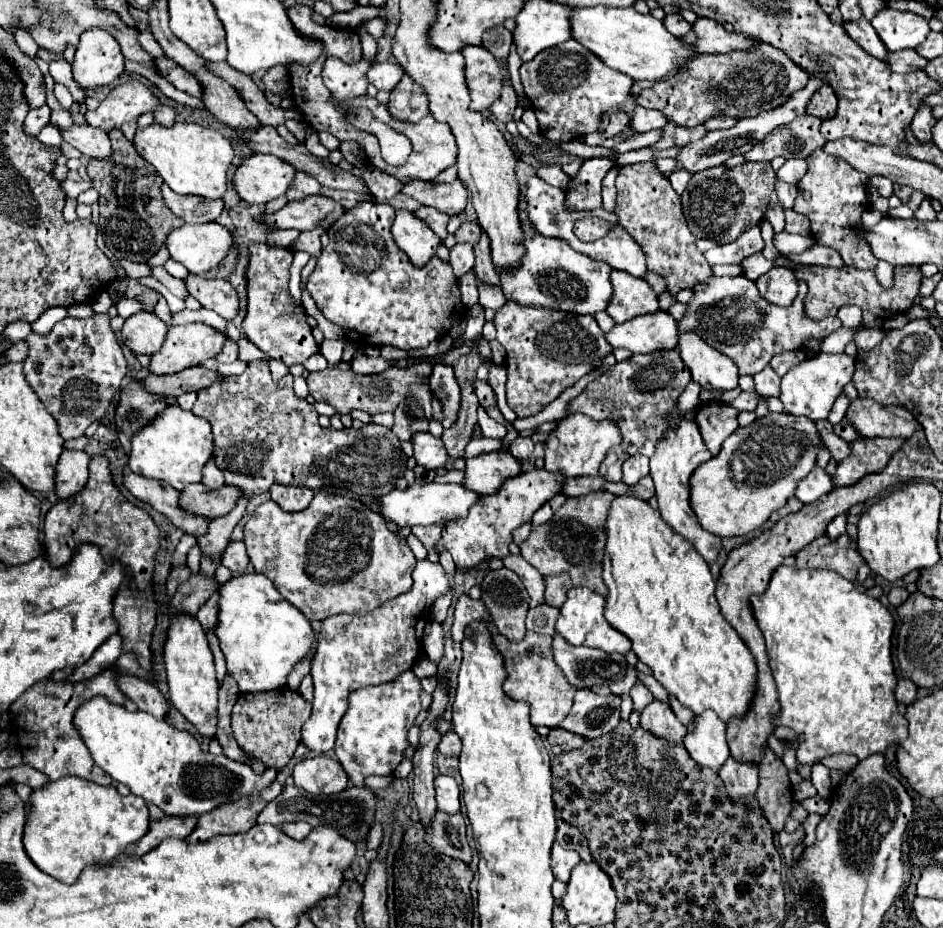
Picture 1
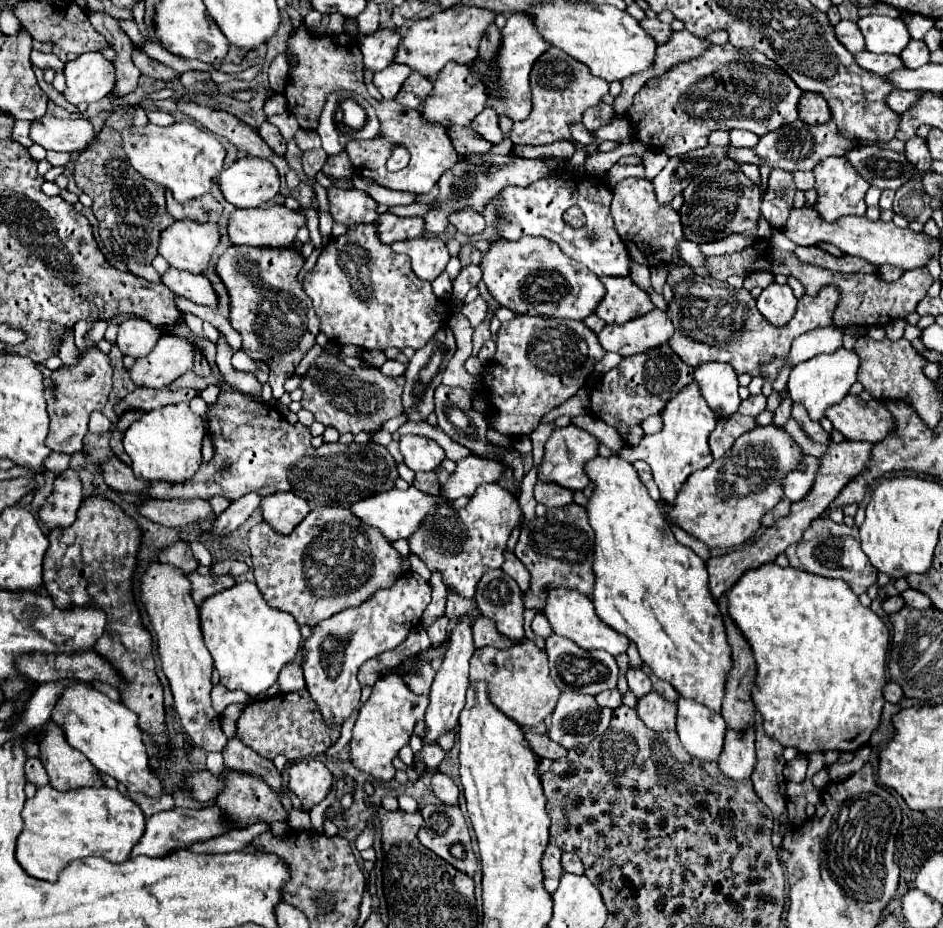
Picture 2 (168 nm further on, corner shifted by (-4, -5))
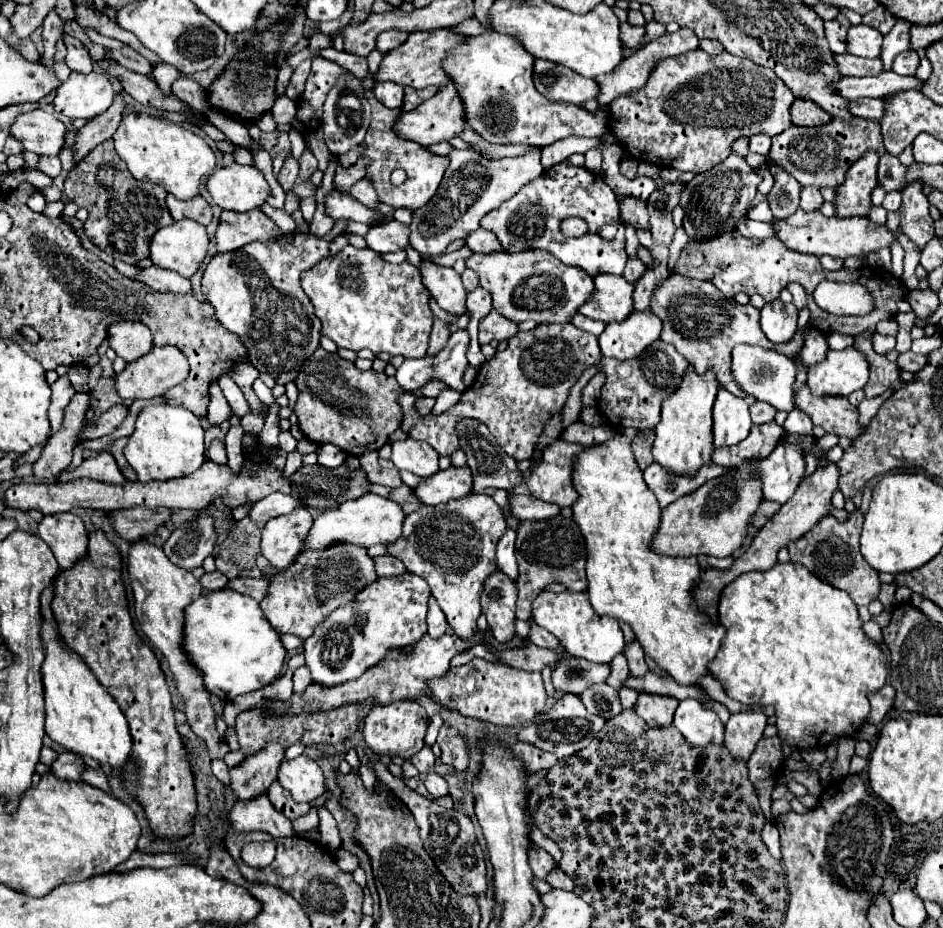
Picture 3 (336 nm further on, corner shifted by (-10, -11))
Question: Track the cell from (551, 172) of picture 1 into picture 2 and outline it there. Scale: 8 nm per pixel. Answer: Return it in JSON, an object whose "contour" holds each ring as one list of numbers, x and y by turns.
{"contour":[[490,155,482,159,482,163,466,163,466,161,458,161,454,167,450,167,438,181,440,185,440,193,430,201,430,211,426,215,422,215,424,219,424,233,426,235,436,235,440,237,446,227,448,227,448,217,456,211,462,211,466,207,470,207,476,213,482,213,486,209,486,205,508,185,518,185,518,187,526,187,542,177,546,177,548,167,542,161,532,161,532,159,514,159,510,155]]}

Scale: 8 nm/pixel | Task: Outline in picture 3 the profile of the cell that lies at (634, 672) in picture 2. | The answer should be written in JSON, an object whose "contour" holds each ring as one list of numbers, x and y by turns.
{"contour":[[634,641,632,645,626,645,624,655,628,659,628,667,630,667,632,677,640,677,640,675,646,675,648,673,648,665,646,665,646,659,644,659,644,651,642,651,642,647,640,647,638,641]]}

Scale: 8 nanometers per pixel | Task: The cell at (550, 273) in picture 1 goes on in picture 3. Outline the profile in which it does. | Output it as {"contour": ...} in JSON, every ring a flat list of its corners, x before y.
{"contour":[[548,251,474,253,466,261,466,267,478,273,480,285,492,295,492,307,516,323,526,319,532,319,538,325,570,323,572,315,578,313,578,307,594,295,594,279,590,275,584,275,578,267,560,263,554,255,548,255]]}

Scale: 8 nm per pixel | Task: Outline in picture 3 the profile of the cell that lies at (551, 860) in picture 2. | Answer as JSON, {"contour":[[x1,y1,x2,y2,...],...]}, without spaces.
{"contour":[[530,847,528,855,530,855,530,867,532,867,532,871,538,879,546,879,548,873,558,867,554,857,550,853,546,853,544,849,540,849,540,847]]}

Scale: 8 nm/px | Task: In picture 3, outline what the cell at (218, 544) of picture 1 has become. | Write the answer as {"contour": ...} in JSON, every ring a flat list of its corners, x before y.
{"contour":[[272,493,264,499,260,499,256,505,252,505,248,517,252,521,260,521,260,523,266,523,268,519,272,517,278,517,278,515,288,515,290,511,294,511,296,507,300,507,302,503,292,499,290,495,282,495,282,493]]}

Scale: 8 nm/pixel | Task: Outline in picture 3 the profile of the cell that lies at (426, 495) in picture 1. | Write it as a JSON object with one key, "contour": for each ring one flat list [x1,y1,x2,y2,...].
{"contour":[[366,493,360,499,354,501,346,501,342,503,338,509,330,509,324,511,320,517,314,519,314,525,304,541,304,547,310,549,324,549,330,547,334,543,352,543,352,545,376,545,376,543,396,543,396,539,400,539,402,535,402,525,404,525,406,513,402,511,402,505,388,499,388,497,380,497,374,493]]}

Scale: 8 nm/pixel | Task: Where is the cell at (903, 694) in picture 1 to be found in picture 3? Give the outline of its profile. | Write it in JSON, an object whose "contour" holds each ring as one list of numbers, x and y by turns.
{"contour":[[884,685,878,693,870,695,872,711,870,711,868,723,880,723,884,719,884,715,894,707,894,697,896,697,896,691,892,685]]}

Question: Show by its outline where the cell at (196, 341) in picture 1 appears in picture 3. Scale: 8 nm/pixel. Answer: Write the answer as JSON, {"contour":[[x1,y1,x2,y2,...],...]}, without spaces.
{"contour":[[172,345,152,347,150,353,146,353,138,361,128,363,126,369,120,375,116,375,116,389,122,399,130,399,130,401,142,399,142,397,156,397,156,395,164,395,170,387,182,383,186,379,188,371,190,371,190,367,188,367,186,355,182,351,178,351]]}

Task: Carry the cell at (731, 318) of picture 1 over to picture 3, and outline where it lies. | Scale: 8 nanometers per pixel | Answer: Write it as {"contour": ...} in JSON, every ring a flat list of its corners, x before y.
{"contour":[[682,275,668,277,654,293,652,299,652,313,656,313,664,321,662,341,676,347,676,351,688,359,688,363,696,369,696,373,712,371,720,385,726,385,732,379,732,349,738,343,750,343,750,345,764,345,766,349,774,349,778,353,784,353,788,357,794,357,800,349,804,339,808,337,810,325,806,329,796,331,796,335,782,345,768,343,768,337,760,329,760,313,754,305,738,305,734,299,712,299,706,297,702,291,692,289,690,279]]}

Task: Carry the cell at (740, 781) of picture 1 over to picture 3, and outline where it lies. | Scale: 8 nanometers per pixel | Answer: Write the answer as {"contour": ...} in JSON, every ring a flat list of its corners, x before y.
{"contour":[[758,705,750,711,736,713,726,723,726,741,730,755,736,761,748,761,748,755,756,749,756,743,762,739,762,731,766,727,766,715]]}

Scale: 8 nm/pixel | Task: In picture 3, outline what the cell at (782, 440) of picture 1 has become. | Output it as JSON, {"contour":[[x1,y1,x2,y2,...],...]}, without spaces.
{"contour":[[756,459,742,463,740,467,732,467,720,479,712,479,692,491,692,495,684,495,684,499,676,499,666,509,662,509,660,531,652,541,652,549,662,555,672,557,688,557,688,555,712,555,712,557,730,557,738,551,748,535,748,525,752,515,758,511,760,499,760,479,752,479,748,475,748,467,752,467]]}

